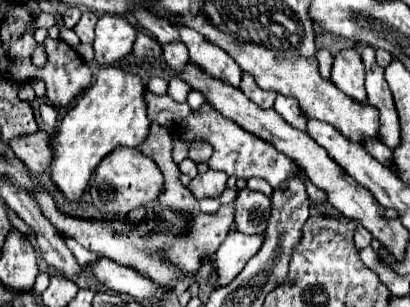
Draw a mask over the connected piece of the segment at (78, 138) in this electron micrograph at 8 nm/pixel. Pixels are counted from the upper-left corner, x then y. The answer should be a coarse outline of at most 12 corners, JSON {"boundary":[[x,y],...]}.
{"boundary":[[103,67],[49,139],[67,201],[151,125],[139,77]]}

